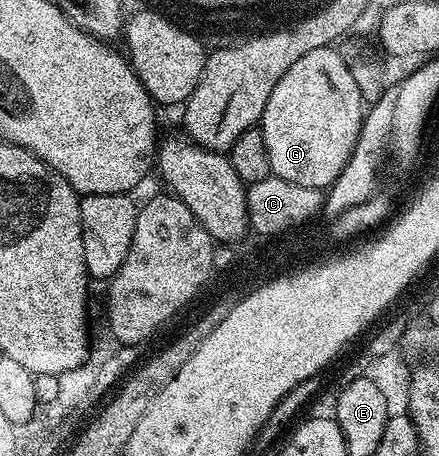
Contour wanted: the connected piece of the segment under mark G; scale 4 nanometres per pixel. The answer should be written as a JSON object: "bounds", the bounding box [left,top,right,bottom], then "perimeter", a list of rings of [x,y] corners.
{"bounds":[258,48,366,190],"perimeter":[[[335,48],[315,49],[302,55],[302,59],[278,79],[274,91],[270,91],[270,99],[266,99],[266,111],[260,117],[258,128],[266,143],[271,176],[303,187],[327,190],[338,179],[355,149],[365,112],[366,102],[360,95],[358,83]]]}

